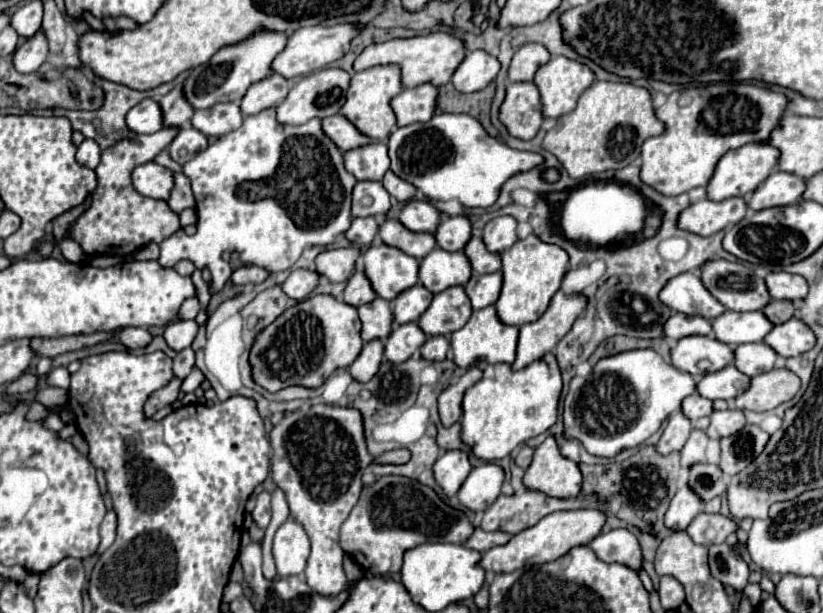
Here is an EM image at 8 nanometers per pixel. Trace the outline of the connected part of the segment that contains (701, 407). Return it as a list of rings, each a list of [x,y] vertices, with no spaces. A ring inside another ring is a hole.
[[[691,394],[683,400],[681,410],[683,410],[683,414],[687,414],[687,418],[691,418],[695,422],[697,418],[709,416],[713,412],[713,402],[709,398],[699,396],[699,394]]]

